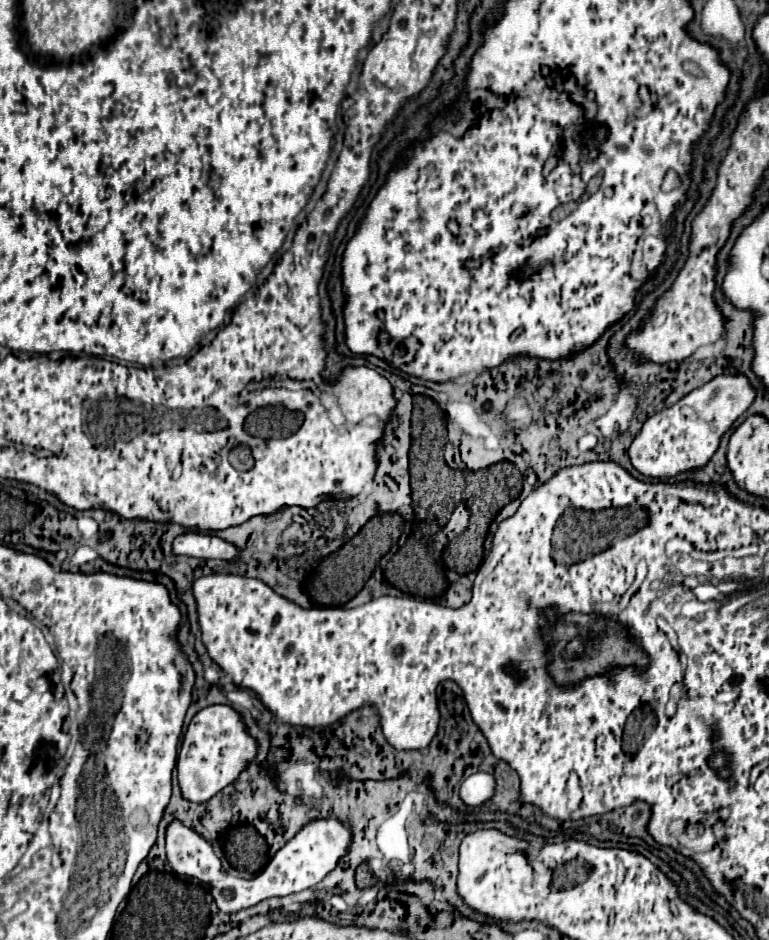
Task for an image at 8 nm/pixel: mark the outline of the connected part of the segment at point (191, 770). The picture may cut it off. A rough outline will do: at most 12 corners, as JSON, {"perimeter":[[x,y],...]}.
{"perimeter":[[232,706],[190,722],[182,796],[204,802],[254,762],[258,742]]}

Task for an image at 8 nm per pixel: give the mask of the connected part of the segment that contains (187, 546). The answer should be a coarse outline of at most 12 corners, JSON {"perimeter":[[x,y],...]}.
{"perimeter":[[188,530],[173,553],[204,560],[236,560],[236,544]]}

